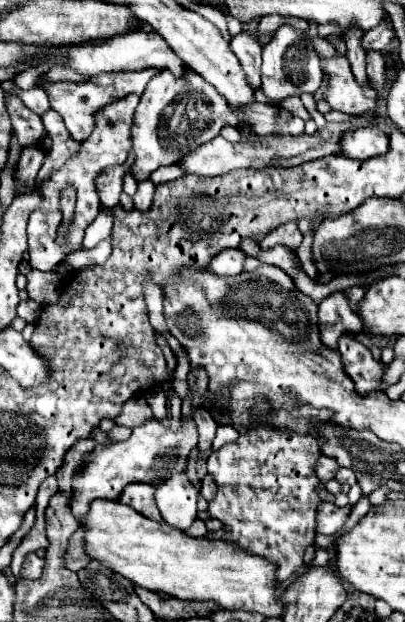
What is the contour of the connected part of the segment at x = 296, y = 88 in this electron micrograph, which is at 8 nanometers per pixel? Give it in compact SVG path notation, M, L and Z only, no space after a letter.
M284 25L276 31L271 43L263 47L263 93L269 103L279 103L285 97L301 95L301 93L315 93L321 85L323 73L319 65L319 57L311 45L311 41L278 41L284 38Z

